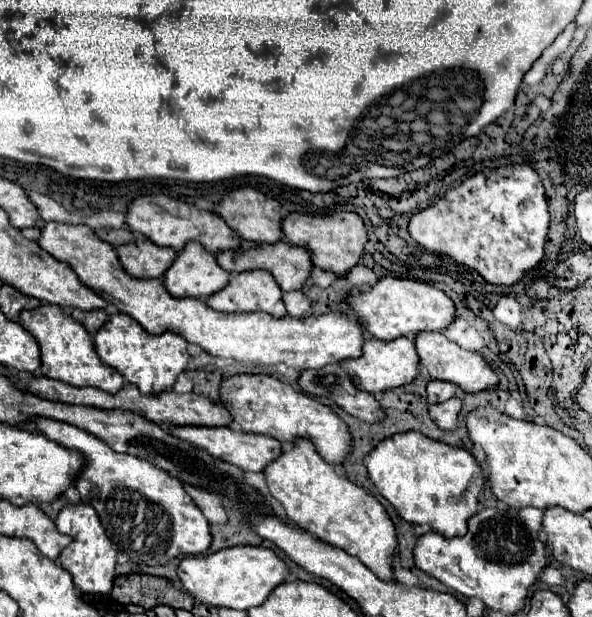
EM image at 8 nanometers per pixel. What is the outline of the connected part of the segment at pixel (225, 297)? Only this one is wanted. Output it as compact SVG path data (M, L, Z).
M266 270L234 274L228 286L212 294L206 304L220 312L268 312L276 318L286 316L282 290Z

